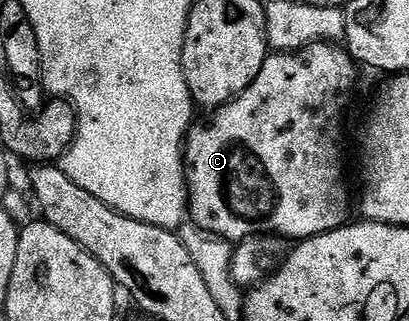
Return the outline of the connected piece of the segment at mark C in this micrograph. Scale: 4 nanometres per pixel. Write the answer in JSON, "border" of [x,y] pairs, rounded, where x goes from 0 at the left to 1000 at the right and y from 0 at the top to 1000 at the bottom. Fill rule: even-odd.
{"border":[[[807,128],[760,134],[738,159],[653,168],[636,227],[621,243],[616,265],[606,265],[606,277],[589,283],[565,321],[531,336],[506,383],[477,380],[455,411],[450,449],[455,601],[460,670],[472,695],[494,707],[511,732],[560,751],[619,745],[626,732],[677,732],[680,741],[702,751],[736,751],[846,704],[858,670],[856,583],[846,573],[846,495],[836,486],[836,355],[853,340],[856,318],[866,308],[866,280],[875,271],[875,221],[880,224],[878,199],[868,196],[853,159]]]}

